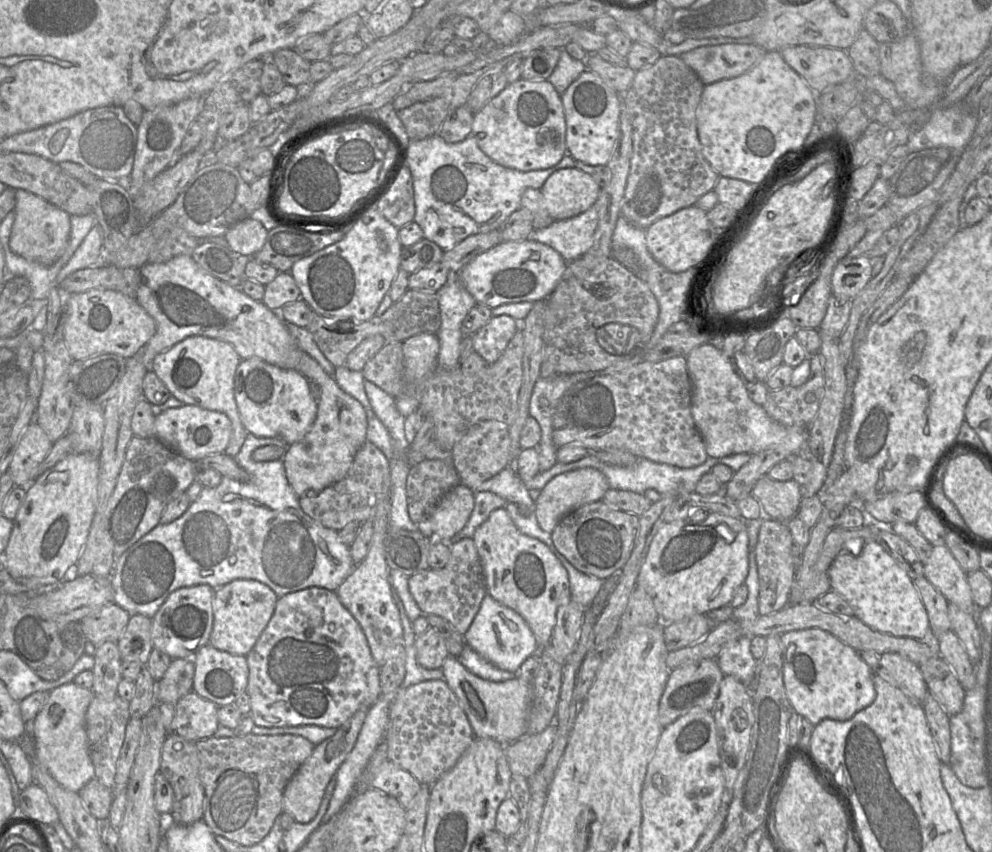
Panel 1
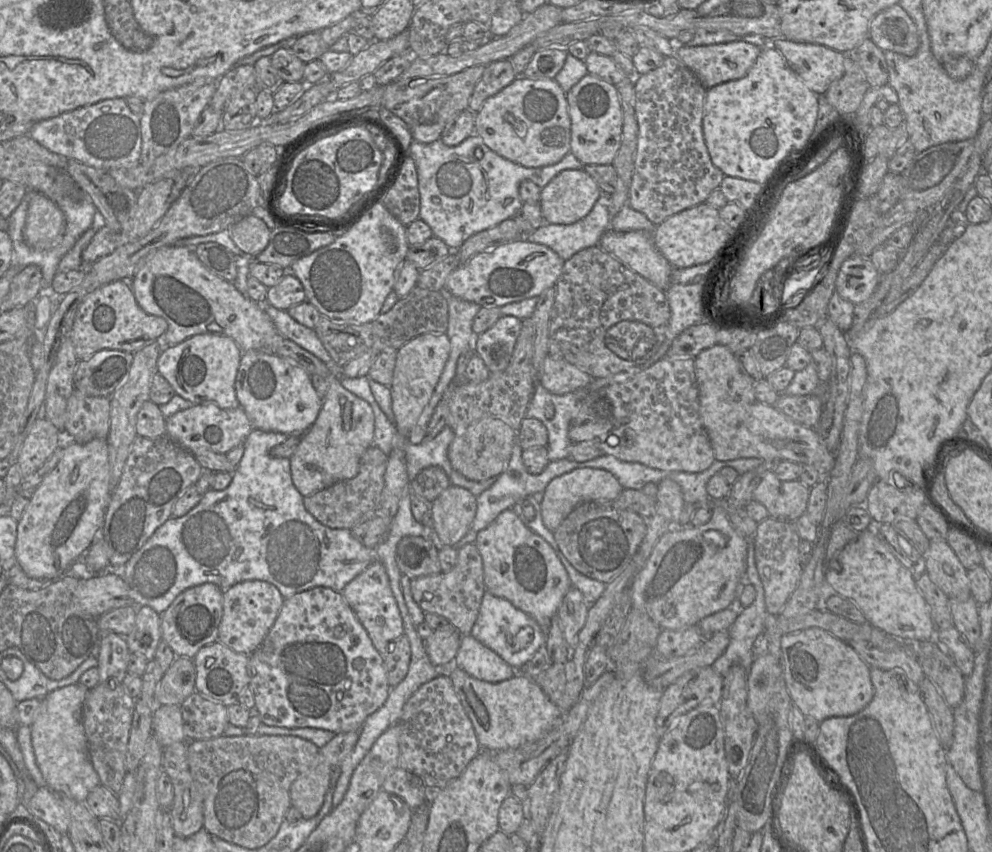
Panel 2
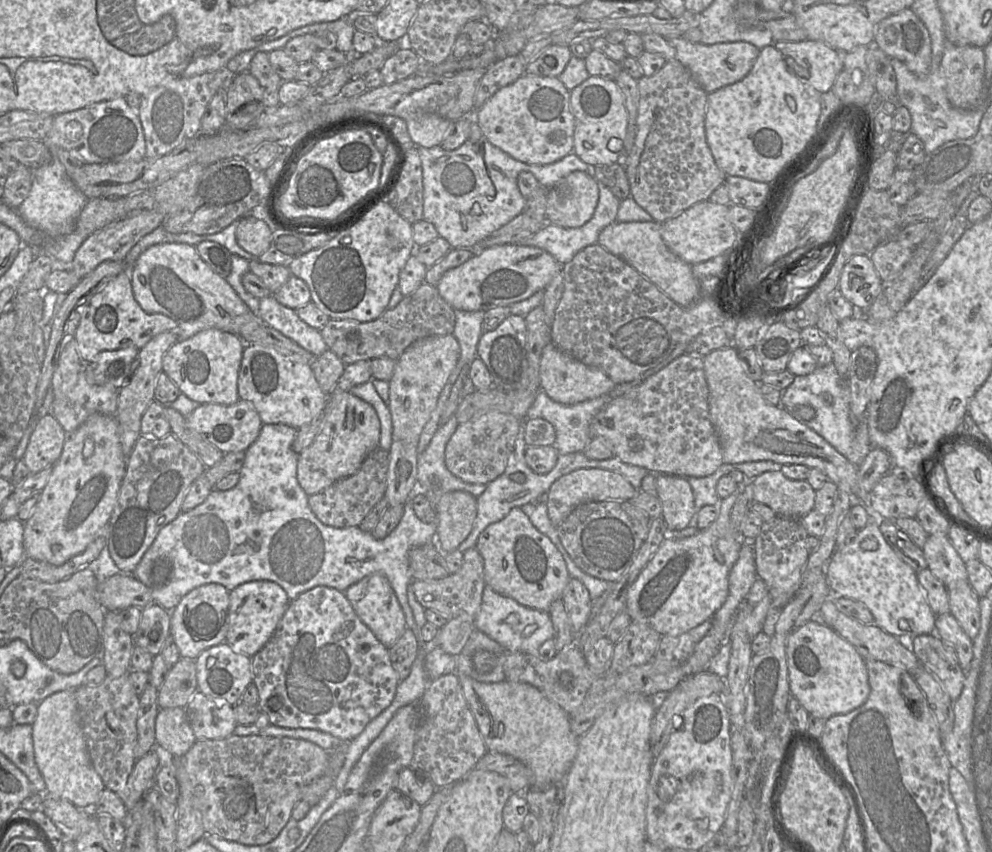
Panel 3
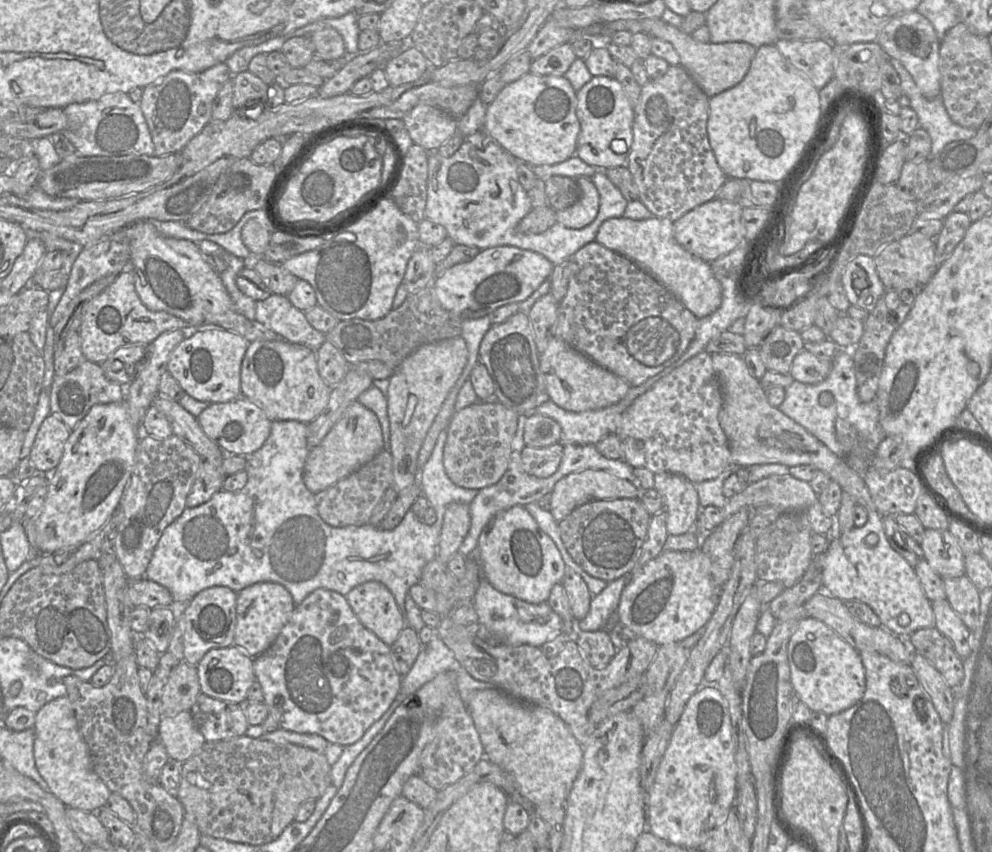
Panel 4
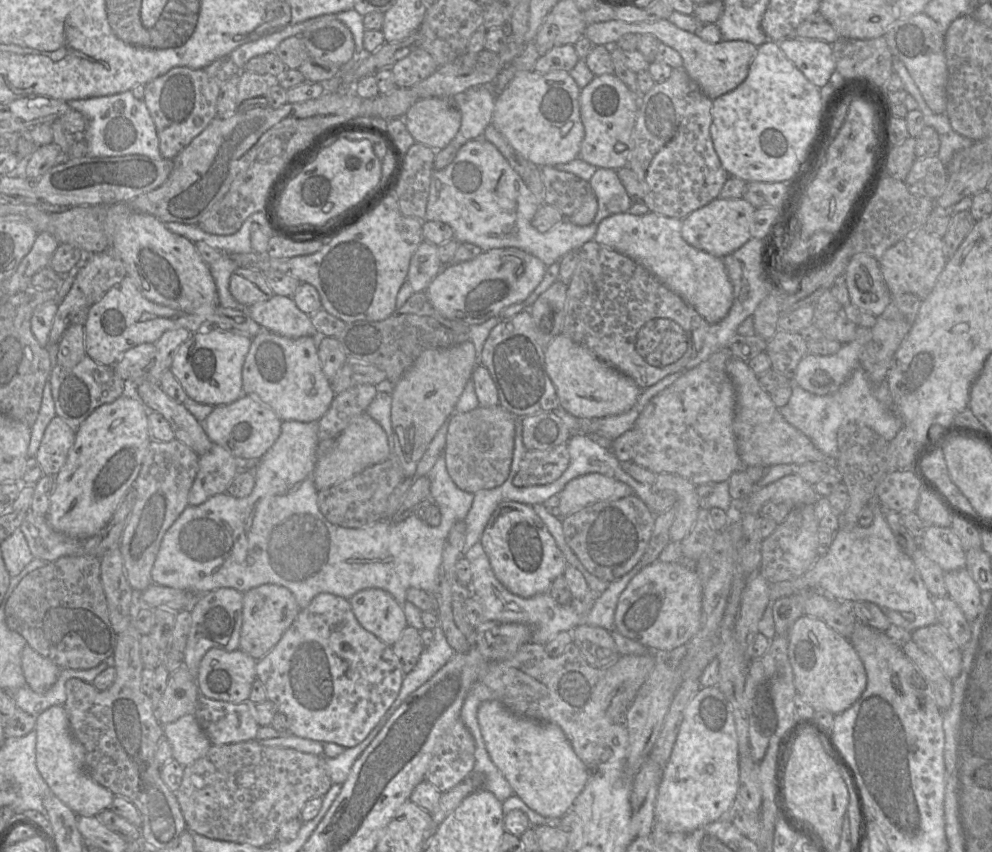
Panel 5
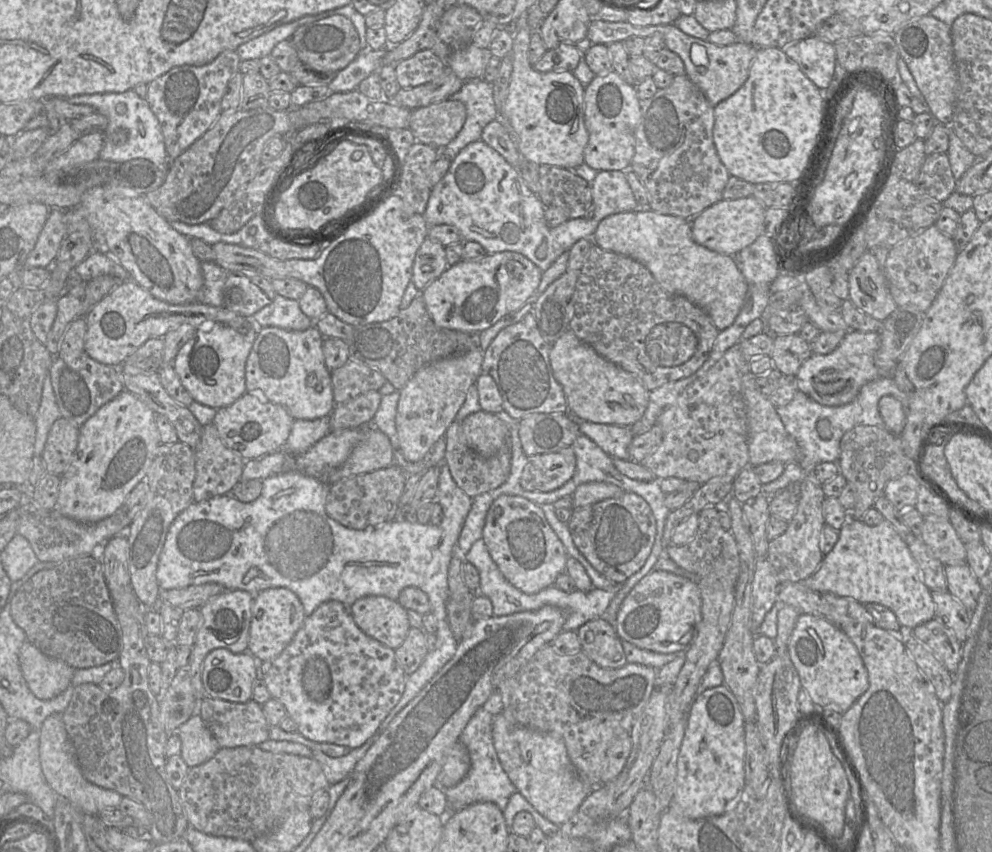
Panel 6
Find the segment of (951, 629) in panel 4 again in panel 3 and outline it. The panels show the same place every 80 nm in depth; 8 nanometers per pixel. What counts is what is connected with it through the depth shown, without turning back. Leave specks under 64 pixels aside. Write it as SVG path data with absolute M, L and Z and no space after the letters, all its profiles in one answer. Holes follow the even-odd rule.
M951 613L936 615L935 633L954 650L966 675L973 658L972 639Z

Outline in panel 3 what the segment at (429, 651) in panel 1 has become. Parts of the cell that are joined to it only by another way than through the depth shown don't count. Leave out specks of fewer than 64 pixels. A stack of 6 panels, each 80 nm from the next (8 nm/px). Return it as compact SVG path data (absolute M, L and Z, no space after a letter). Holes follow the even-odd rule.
M458 616L447 620L438 630L433 644L450 655L460 654L470 634L476 629L474 620L475 618L470 616Z

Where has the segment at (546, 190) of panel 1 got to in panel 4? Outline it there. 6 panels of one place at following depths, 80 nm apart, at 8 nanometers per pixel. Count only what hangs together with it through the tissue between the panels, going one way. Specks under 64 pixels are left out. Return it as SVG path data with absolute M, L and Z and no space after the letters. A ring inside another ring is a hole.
M576 178L581 190L580 199L572 206L556 211L556 221L567 228L581 229L589 225L599 210L599 192L590 178Z

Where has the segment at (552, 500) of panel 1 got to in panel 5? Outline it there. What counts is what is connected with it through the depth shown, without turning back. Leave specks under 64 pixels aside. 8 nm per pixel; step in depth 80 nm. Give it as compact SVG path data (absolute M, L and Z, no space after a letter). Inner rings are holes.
M589 473L570 480L559 496L559 510L565 518L598 501L613 501L635 494L624 482L599 473Z

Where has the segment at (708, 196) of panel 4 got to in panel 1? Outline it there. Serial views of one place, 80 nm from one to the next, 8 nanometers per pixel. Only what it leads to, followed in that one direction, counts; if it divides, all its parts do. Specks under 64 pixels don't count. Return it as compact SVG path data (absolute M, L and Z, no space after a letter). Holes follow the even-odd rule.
M662 55L653 65L636 71L629 89L620 94L629 112L633 147L620 214L632 225L645 230L655 221L695 205L702 195L714 189L720 175L703 156L696 123L696 110L704 86L679 56Z

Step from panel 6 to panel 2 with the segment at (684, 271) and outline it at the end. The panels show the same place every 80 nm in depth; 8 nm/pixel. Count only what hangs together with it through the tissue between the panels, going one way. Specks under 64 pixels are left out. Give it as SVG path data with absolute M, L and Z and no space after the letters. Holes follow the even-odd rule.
M607 229L599 246L660 290L668 288L673 266L656 248L651 233Z

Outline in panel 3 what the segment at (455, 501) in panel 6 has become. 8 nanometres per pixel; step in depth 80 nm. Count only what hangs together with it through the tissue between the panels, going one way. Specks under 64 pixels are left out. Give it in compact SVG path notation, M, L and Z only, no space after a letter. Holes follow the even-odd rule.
M455 415L441 425L426 449L417 458L417 488L430 500L433 510L441 496L451 491L466 491L475 498L487 485L466 483L454 476L445 465L445 448L458 426Z

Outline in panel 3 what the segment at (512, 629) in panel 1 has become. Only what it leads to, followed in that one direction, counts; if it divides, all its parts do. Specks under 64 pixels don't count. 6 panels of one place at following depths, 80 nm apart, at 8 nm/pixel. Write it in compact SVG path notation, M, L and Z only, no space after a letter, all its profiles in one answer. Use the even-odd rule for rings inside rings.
M487 585L484 587L482 603L475 616L474 624L476 630L497 642L503 650L510 652L537 654L539 647L554 636L554 628L548 611L523 606L512 598L498 594Z

